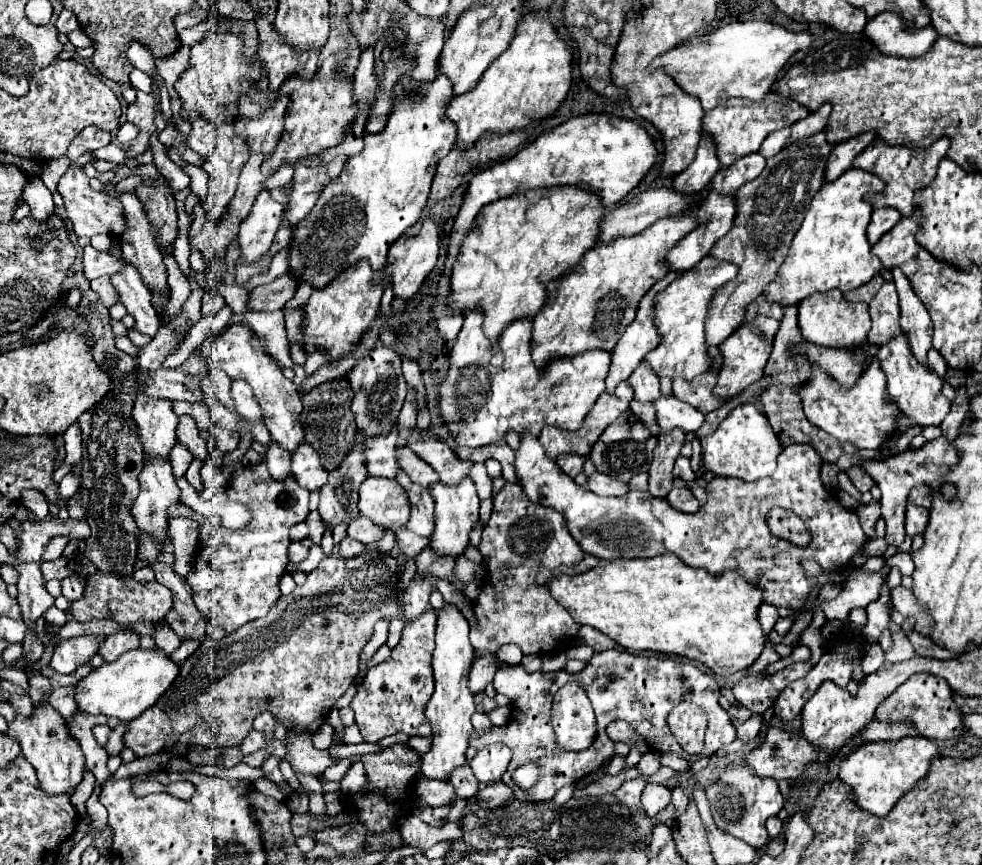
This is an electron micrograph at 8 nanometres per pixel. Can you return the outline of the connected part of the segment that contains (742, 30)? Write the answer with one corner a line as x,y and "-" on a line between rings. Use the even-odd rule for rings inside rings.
762,20
732,22
714,30
712,34
692,38
690,42
664,52
650,64
650,70
666,70
666,74
678,82
684,92
700,100
704,112
710,112
714,106
722,104
720,100
734,96
754,102
762,100
770,92
772,84
776,82
774,76
782,70
788,58
794,52
808,48
810,44
812,34
808,32
794,34
782,26

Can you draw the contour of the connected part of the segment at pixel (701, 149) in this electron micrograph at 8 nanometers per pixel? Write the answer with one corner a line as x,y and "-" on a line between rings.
702,136
694,162
674,178
672,190
678,190
680,194
702,194
718,170
720,162
716,158
712,140
708,136

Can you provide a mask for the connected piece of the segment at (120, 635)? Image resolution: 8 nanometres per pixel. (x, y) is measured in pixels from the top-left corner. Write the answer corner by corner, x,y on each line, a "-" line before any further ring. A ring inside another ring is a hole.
116,632
112,636
106,636
98,652
104,658
104,662
114,662
120,654
138,648
138,640
140,636
136,632

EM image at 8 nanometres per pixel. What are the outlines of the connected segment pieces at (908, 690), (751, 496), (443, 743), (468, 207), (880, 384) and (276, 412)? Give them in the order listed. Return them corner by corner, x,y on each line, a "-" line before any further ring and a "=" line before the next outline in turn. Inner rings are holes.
914,674
900,688
894,690
876,710
880,722
912,722
918,732
930,740
948,740
966,736
966,726
962,722
962,712
958,710
950,686
946,680
932,674
=
528,432
522,434
522,444
516,450
516,472
528,498
558,510
564,516
572,538
586,554
616,560
654,558
666,550
676,554
688,566
706,568
712,574
728,568
738,570
740,576
764,590
764,602
792,610
800,610
810,594
810,580
804,576
800,564
808,558
808,548
796,548
770,534
766,526
770,508
782,506
806,522
812,532
810,558
822,568
826,568
826,562
830,562
830,570
846,566
868,540
860,528
858,514
842,508
836,496
824,488
820,464
822,460
810,444
786,446
778,456
778,468
772,476
756,482
720,478
720,484
717,482
720,496
719,489
711,489
706,504
696,514
684,514
674,510
666,500
654,498
650,492
630,492
622,498
594,496
566,476
556,462
550,462
542,444
-
814,550
822,550
822,558
818,558
=
446,604
438,614
436,650
432,658
436,690
426,708
426,718
430,720
432,734
434,734
432,750
422,756
422,774
426,778
450,780
450,774
454,768
468,764
466,748
468,748
468,738
472,730
470,718
476,712
474,696
468,690
468,674
472,666
472,656
474,656
474,648
468,640
468,620
462,616
462,612
456,606
=
584,114
570,118
568,122
540,134
534,142
530,142
524,150
520,150
516,156
512,156
506,162
496,162
488,170
482,170
472,176
468,190
464,194
464,204
460,208
460,214
452,228
450,248
448,248
448,262
442,280
438,282
438,296
436,306
432,310
432,320
436,322
440,336
446,344
454,342
460,328
462,328
462,314
450,314
446,300
450,296
450,264
460,252
462,238
470,232
472,222
482,206
496,202
500,198
514,196
518,192
526,192
532,188
552,188
552,186
582,186
588,192
602,198
604,206
614,206
620,202
654,166
658,158
654,140
648,136
648,132
624,118
614,118
608,114
=
872,360
866,366
862,378
858,378
854,388
842,388
836,380
814,366
810,382
800,388
800,396
804,402
806,418
840,442
850,442
858,448
878,450
898,432
898,406
894,406
894,402
890,402
886,396
886,378
880,370
878,360
=
232,326
224,334
215,336
216,341
210,339
212,340
210,341
210,348
209,343
208,348
198,347
198,353
204,360
212,358
212,362
220,370
224,370
232,380
248,380
259,405
264,410
264,422
266,422
266,428
272,434
272,440
278,442
284,450
290,450
290,454
294,454
294,450
304,440
304,430
302,430
302,424
300,424
302,400
296,392
294,382
286,380
282,376
282,370
276,364
276,360
268,354
254,352
252,336
254,336
254,332
248,326

